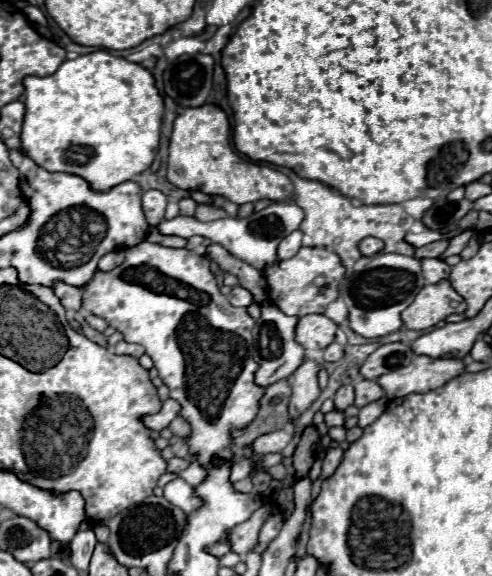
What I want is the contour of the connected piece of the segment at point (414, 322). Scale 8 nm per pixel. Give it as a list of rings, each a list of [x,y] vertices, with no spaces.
[[[450,280],[426,284],[414,298],[414,302],[402,312],[404,326],[410,330],[428,330],[450,314],[464,316],[466,302],[452,288]]]

